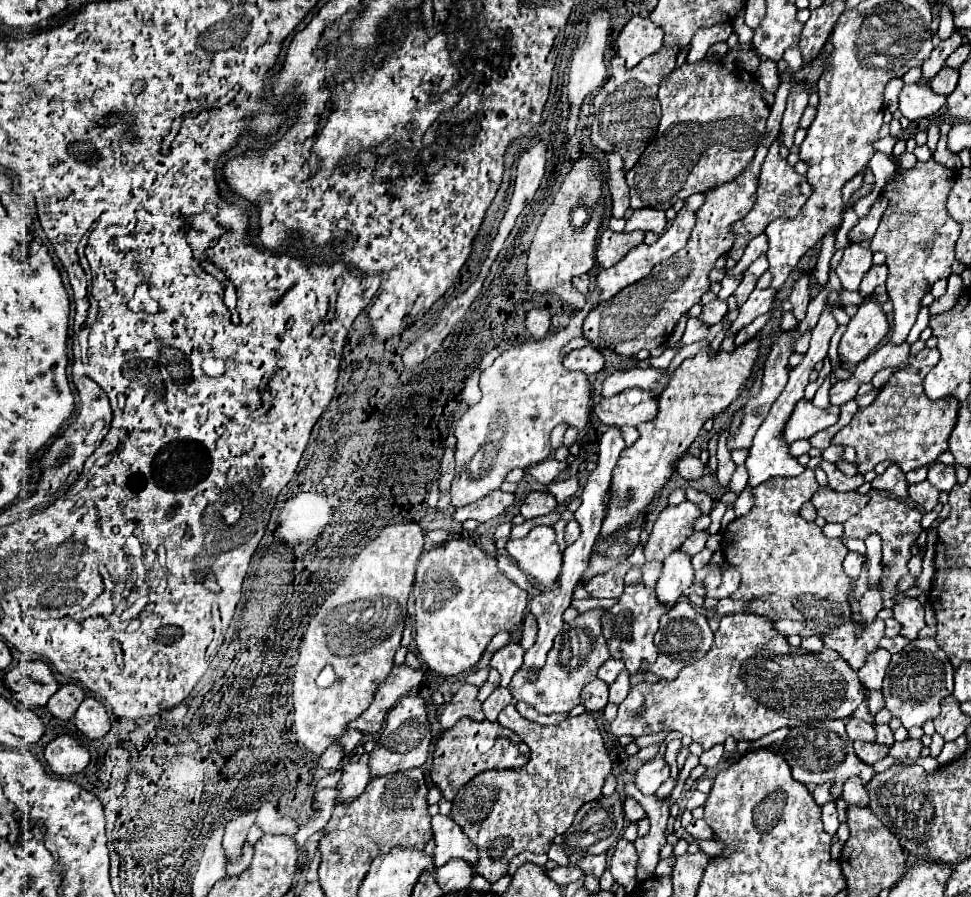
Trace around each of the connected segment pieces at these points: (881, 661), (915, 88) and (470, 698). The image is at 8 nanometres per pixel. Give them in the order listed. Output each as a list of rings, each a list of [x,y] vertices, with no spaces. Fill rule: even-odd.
[[[877,649],[875,653],[871,653],[871,657],[867,659],[867,663],[857,671],[861,683],[867,689],[881,689],[881,681],[885,677],[885,669],[889,665],[891,653],[885,649]]]
[[[903,85],[899,93],[899,111],[909,121],[931,119],[945,105],[945,97],[931,91],[929,85]]]
[[[467,683],[467,685],[463,685],[463,687],[455,693],[451,705],[447,705],[445,711],[443,711],[443,715],[439,717],[439,723],[441,723],[443,729],[451,729],[451,727],[453,727],[459,719],[463,719],[463,717],[471,717],[471,719],[475,719],[475,721],[483,721],[483,719],[485,719],[483,709],[481,709],[483,703],[477,699],[479,689],[481,689],[481,687]]]

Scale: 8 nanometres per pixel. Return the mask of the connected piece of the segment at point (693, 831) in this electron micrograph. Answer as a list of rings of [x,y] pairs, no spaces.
[[[693,819],[689,825],[687,825],[687,829],[685,829],[691,837],[695,837],[695,839],[715,839],[715,833],[713,833],[713,829],[701,819],[701,821],[697,821],[697,819]]]

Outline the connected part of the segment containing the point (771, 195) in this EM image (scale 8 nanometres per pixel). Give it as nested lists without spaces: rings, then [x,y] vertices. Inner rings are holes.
[[[775,141],[771,147],[769,147],[769,153],[761,165],[761,173],[759,173],[759,185],[757,185],[757,199],[755,199],[755,205],[753,209],[739,221],[735,221],[731,225],[731,233],[735,235],[735,243],[729,251],[729,257],[739,261],[747,243],[757,237],[761,231],[765,231],[765,227],[777,219],[777,217],[787,217],[787,219],[793,219],[795,213],[799,213],[799,209],[805,205],[805,201],[809,199],[811,195],[811,185],[807,183],[807,177],[805,175],[799,175],[781,155],[779,155],[779,143]]]

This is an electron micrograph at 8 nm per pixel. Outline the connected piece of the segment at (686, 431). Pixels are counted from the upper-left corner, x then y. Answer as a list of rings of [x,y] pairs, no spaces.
[[[745,343],[735,347],[733,353],[719,351],[715,357],[709,357],[707,349],[701,349],[693,359],[685,359],[671,375],[669,385],[657,395],[657,417],[645,421],[637,427],[639,439],[623,449],[619,465],[615,467],[611,481],[611,499],[609,511],[603,519],[603,529],[599,539],[615,535],[625,529],[639,517],[653,501],[655,493],[661,491],[671,479],[673,465],[689,449],[689,445],[699,435],[705,419],[719,415],[745,387],[745,381],[751,377],[759,343]]]

